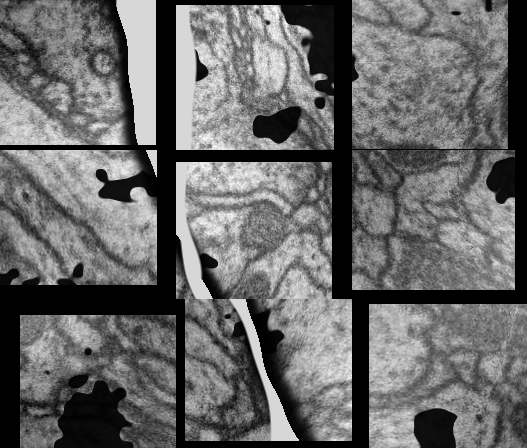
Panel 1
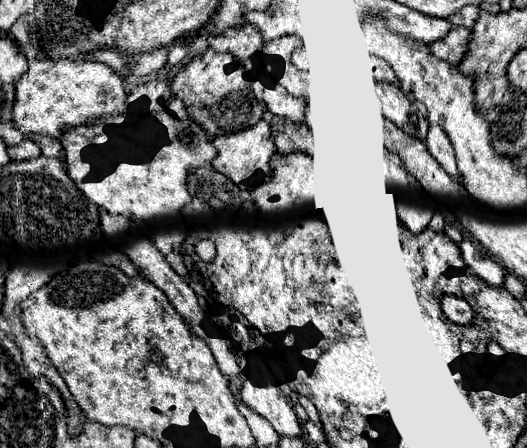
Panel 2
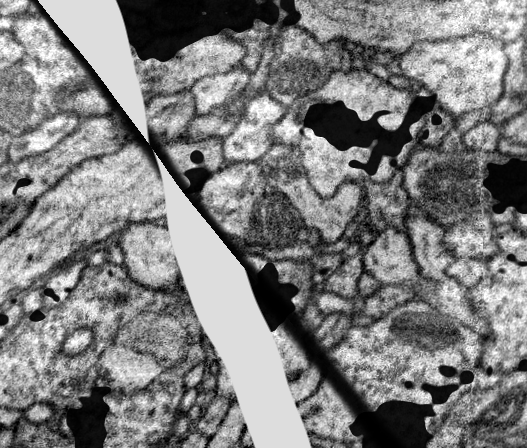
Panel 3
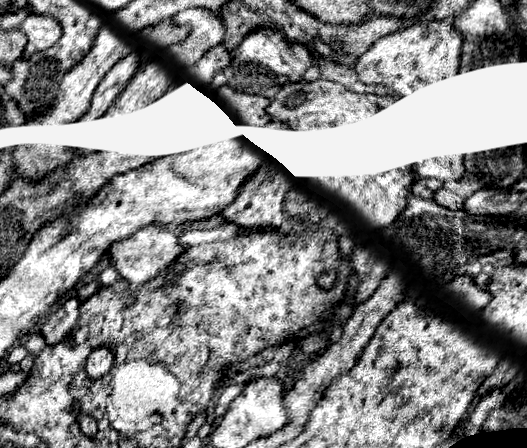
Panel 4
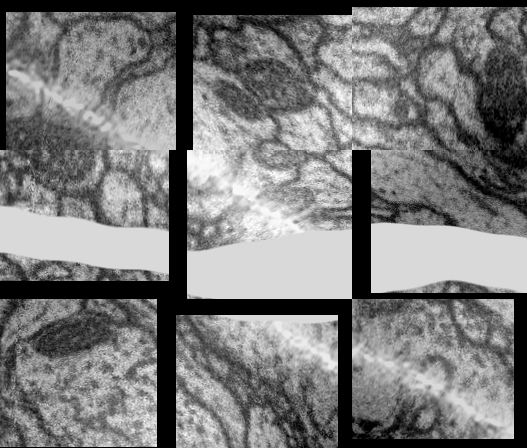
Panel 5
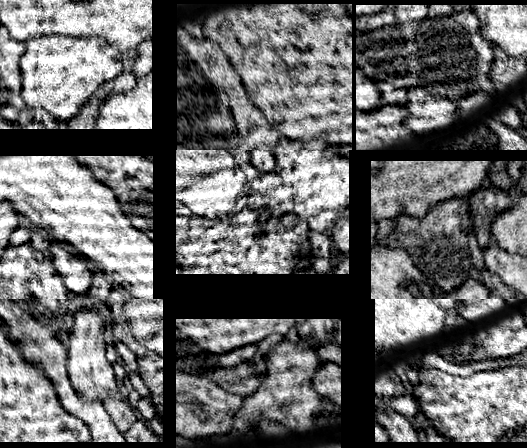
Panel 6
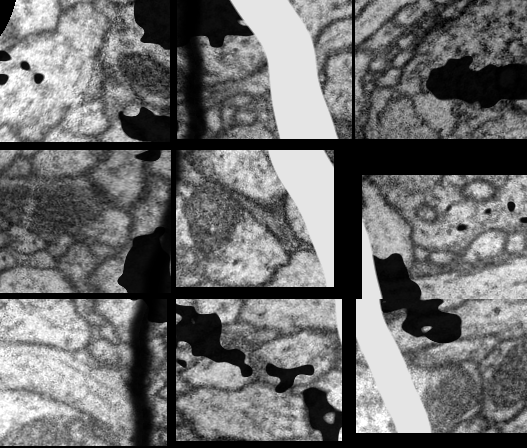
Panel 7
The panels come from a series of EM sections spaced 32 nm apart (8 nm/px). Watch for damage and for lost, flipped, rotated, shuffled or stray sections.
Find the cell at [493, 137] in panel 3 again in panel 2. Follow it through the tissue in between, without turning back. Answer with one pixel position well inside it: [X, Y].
[25, 148]

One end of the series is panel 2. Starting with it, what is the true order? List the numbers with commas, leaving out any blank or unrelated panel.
2, 4, 5, 1, 6, 3, 7

